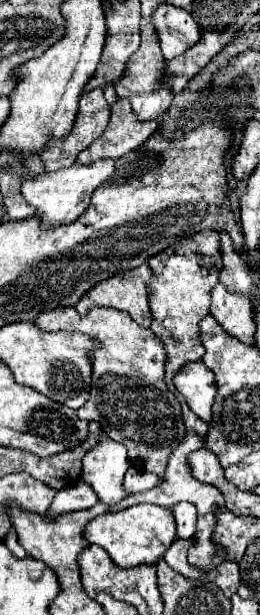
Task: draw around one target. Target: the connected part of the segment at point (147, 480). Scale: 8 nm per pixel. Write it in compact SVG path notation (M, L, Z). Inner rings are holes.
M130 468L124 476L124 482L122 486L130 492L130 494L136 494L136 492L144 492L152 486L158 486L158 482L162 482L162 478L156 478L154 474L148 474L144 470L136 470L136 468Z

